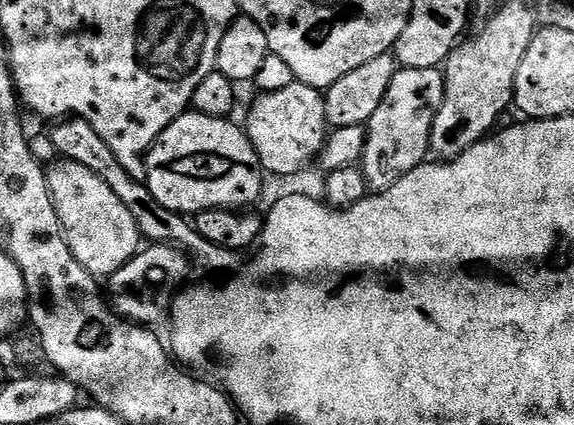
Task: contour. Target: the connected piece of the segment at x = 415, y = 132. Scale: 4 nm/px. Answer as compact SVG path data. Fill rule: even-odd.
M397 68L394 79L390 79L390 88L382 98L382 104L378 106L378 111L374 111L374 115L370 115L364 130L366 143L358 168L364 172L369 190L377 193L386 191L394 187L402 175L410 175L414 167L429 160L430 135L443 98L444 74L440 69Z

